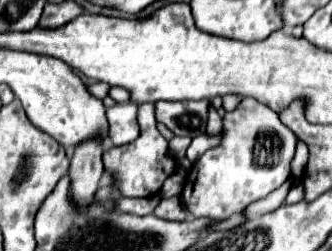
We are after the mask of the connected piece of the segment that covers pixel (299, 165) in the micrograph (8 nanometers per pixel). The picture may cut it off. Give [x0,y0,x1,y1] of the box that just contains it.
[291,142,307,174]

